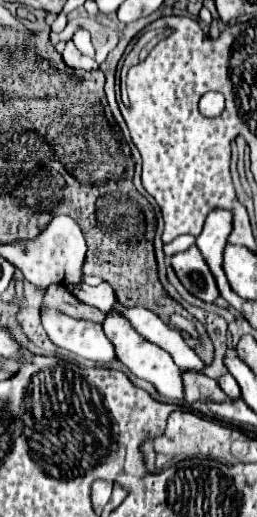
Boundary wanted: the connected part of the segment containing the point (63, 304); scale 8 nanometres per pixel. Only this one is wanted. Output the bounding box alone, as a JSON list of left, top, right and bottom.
[42,285,104,323]

